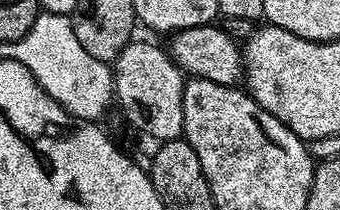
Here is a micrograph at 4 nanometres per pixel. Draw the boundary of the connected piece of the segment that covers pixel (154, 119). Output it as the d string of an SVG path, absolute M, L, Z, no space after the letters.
M131 40L112 62L114 97L122 113L142 133L155 137L155 142L176 141L182 137L184 74L165 48L146 41Z

